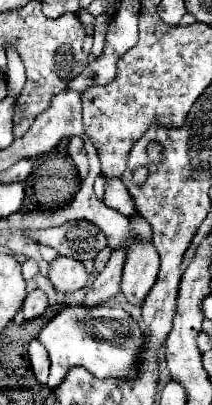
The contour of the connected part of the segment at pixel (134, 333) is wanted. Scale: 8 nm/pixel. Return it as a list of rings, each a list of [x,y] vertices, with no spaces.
[[[65,306],[37,336],[37,340],[47,348],[51,358],[49,388],[57,388],[65,378],[67,370],[73,366],[87,368],[95,378],[125,378],[131,380],[139,372],[141,350],[145,348],[145,332],[141,326],[119,306],[95,306],[85,308]]]

